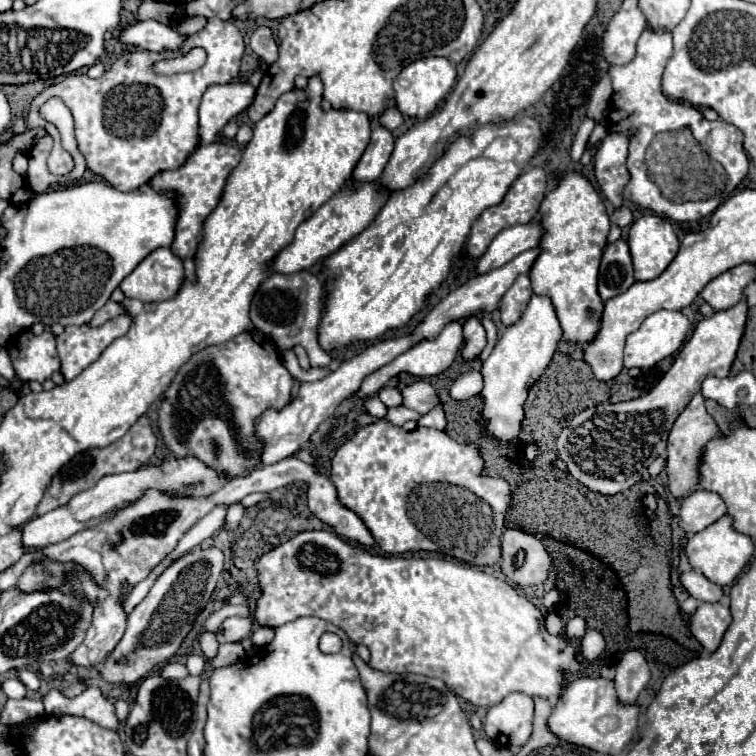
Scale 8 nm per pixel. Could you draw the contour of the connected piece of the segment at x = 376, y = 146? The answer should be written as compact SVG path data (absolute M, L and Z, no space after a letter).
M381 125L373 127L371 133L371 143L367 145L365 153L361 155L359 163L355 165L351 179L345 185L355 185L355 183L377 183L379 175L385 167L385 163L389 161L389 155L393 151L393 135L383 129Z

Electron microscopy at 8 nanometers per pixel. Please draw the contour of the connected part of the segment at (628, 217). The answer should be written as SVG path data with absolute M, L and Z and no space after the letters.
M619 207L619 209L613 209L613 213L611 213L611 223L617 223L619 227L627 227L627 225L631 225L631 221L633 221L633 213L631 213L631 209L629 207Z

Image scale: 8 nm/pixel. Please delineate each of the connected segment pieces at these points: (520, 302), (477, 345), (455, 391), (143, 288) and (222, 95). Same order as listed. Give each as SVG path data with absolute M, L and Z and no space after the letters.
M519 275L517 281L511 285L511 289L503 295L499 303L499 313L501 313L501 323L505 327L511 327L517 323L527 309L529 301L533 297L533 289L529 283L529 275Z
M475 315L467 317L463 323L463 335L467 337L467 341L461 349L461 357L463 357L463 361L473 361L487 345L485 327L481 325L481 321Z
M471 371L471 373L465 373L461 375L452 385L450 396L458 401L465 401L465 399L471 399L475 397L483 387L483 379L481 379L481 373L479 371Z
M169 247L151 251L119 285L125 297L139 301L167 301L173 299L185 283L185 269L181 257Z
M249 83L213 85L205 91L199 107L199 145L219 141L221 129L231 117L249 107L255 87Z

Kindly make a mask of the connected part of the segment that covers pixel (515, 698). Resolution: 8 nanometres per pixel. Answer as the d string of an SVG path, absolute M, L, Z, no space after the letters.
M511 693L505 701L489 707L485 735L507 749L519 749L533 733L533 699L525 693Z

